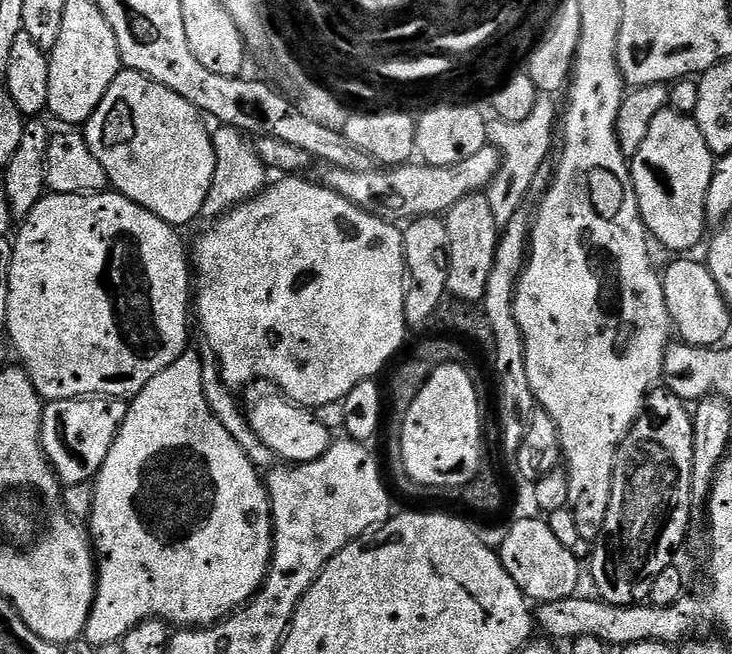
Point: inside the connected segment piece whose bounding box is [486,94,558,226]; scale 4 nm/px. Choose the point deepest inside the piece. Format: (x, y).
(524, 146)

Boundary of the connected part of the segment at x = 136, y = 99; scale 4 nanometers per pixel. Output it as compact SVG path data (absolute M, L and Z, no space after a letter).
M121 70L118 78L106 90L102 102L83 125L82 135L87 140L94 158L102 162L108 175L109 185L121 192L138 206L150 210L167 224L181 226L199 217L203 203L210 192L215 170L215 152L212 132L207 128L205 117L186 98L174 94L166 86L154 82L140 72Z

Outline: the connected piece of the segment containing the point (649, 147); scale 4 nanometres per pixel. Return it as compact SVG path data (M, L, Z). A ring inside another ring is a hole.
M670 106L654 114L654 122L650 122L650 130L638 154L630 157L632 181L640 203L640 219L643 220L649 237L655 243L657 240L662 247L669 248L674 252L672 254L688 254L692 252L691 248L705 243L704 228L709 227L706 218L706 190L710 190L710 178L714 174L715 165L716 160L710 146L706 146L706 138L702 138L702 130L698 130L695 119L675 112Z

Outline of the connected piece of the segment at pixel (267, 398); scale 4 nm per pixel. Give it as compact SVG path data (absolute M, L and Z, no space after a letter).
M257 381L249 385L242 396L242 406L246 411L249 426L271 452L284 462L305 464L316 461L333 443L333 433L318 422L315 413L309 408L302 408L283 397L271 381Z

